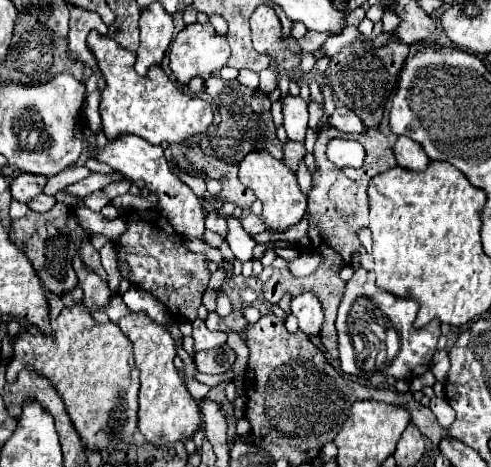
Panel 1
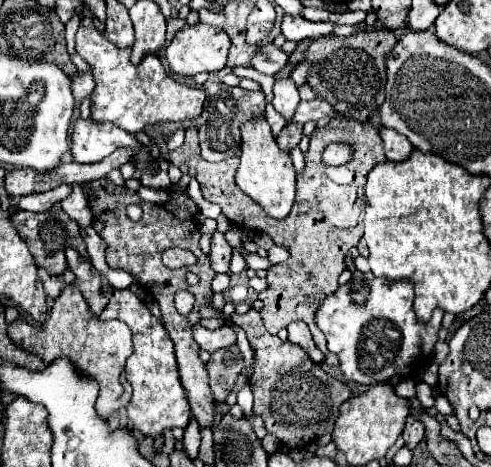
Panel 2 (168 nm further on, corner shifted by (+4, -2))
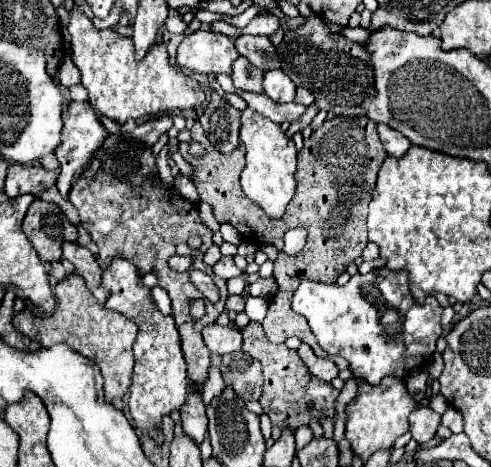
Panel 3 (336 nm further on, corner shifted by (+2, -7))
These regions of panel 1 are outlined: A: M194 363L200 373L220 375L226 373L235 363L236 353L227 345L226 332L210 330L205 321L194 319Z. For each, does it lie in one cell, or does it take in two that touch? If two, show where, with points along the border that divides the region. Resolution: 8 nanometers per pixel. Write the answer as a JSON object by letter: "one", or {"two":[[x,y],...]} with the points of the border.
{"A":{"two":[[225,344],[210,348],[196,351]]}}

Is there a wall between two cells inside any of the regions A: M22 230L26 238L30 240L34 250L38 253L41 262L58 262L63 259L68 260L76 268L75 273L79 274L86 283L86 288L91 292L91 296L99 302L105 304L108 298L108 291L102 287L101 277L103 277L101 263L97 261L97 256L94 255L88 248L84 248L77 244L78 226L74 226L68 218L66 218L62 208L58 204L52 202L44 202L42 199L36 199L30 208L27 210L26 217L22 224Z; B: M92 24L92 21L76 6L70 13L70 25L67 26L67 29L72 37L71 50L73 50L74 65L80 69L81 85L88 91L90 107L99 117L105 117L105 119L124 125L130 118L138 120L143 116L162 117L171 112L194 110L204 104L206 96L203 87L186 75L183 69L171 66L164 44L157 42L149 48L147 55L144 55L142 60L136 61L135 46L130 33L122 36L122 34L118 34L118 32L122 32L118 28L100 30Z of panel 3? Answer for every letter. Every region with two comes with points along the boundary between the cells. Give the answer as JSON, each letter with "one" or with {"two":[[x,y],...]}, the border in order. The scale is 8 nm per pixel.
{"A":{"two":[[75,243],[66,241],[62,245],[63,258]]},"B":"one"}

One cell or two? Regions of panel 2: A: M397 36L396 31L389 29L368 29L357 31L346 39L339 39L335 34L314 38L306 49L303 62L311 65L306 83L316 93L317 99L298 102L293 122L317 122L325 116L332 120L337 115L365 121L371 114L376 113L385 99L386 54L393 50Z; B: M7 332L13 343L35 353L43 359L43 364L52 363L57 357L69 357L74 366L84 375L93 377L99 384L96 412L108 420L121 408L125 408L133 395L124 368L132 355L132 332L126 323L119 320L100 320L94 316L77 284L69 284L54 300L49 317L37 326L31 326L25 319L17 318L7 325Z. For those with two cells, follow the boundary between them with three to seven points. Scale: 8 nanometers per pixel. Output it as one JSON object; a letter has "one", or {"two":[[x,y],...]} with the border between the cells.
{"A":{"two":[[317,98],[320,97],[326,100],[339,114]]},"B":"one"}

